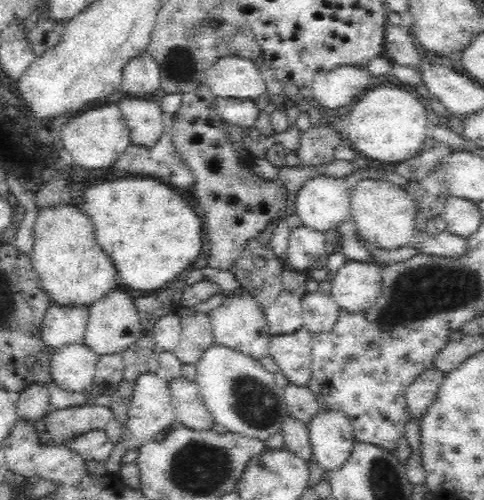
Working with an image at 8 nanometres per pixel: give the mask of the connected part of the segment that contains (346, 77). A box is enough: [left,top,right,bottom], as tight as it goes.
[309,65,370,112]

